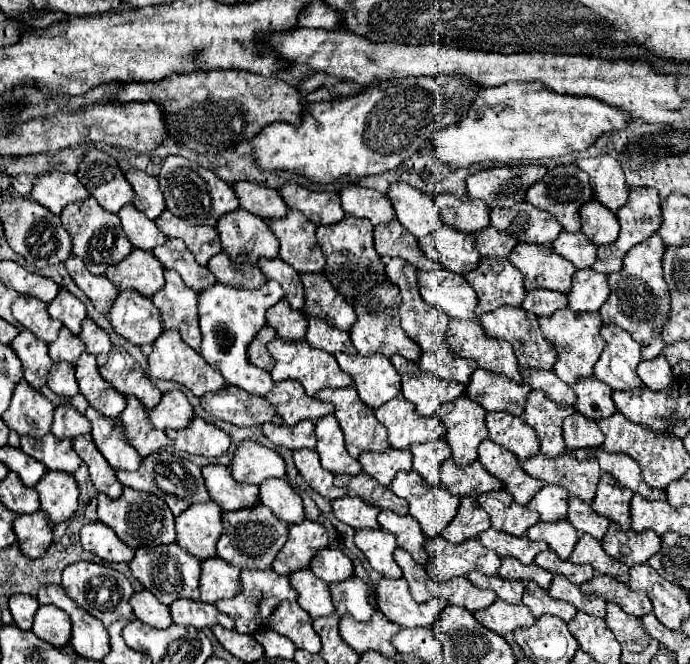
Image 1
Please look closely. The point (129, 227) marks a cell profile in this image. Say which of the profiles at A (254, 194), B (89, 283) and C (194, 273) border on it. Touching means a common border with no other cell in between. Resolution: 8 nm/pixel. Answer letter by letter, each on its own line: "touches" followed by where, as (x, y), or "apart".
A: apart
B: apart
C: touches (159, 245)

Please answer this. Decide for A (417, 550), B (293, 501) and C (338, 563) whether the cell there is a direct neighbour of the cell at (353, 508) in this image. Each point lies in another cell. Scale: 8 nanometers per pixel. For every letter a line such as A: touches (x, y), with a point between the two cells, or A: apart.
A: touches (377, 518)
B: apart
C: apart

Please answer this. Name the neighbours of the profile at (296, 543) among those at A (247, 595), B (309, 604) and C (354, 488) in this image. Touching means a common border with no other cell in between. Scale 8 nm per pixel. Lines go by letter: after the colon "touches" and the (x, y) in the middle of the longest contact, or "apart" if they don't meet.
A: touches (278, 573)
B: touches (299, 570)
C: apart

